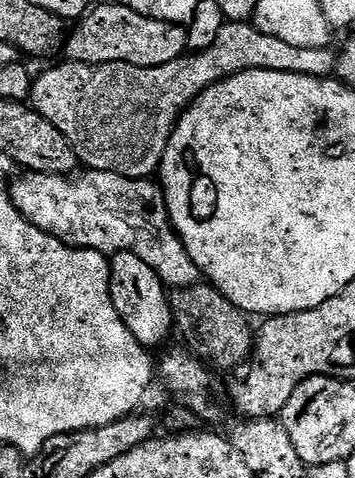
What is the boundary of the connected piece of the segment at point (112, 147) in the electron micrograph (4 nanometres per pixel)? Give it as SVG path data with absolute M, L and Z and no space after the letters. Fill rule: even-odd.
M224 22L211 46L199 51L188 51L165 66L133 66L129 62L82 64L76 60L62 62L56 68L34 77L31 86L30 107L48 119L71 143L78 156L78 163L93 170L121 174L125 178L145 180L154 177L163 162L175 124L180 115L206 88L221 82L227 76L245 70L277 70L285 74L330 77L335 71L336 53L330 47L310 48L289 46L273 34L265 34L254 23L232 24Z

